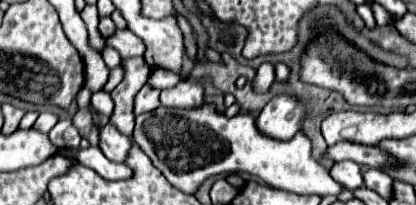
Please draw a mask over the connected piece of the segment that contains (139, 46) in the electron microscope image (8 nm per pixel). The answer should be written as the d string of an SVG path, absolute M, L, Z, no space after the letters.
M129 29L113 33L111 37L107 37L107 45L117 49L123 59L143 55L143 41L139 41L139 37L135 37Z

